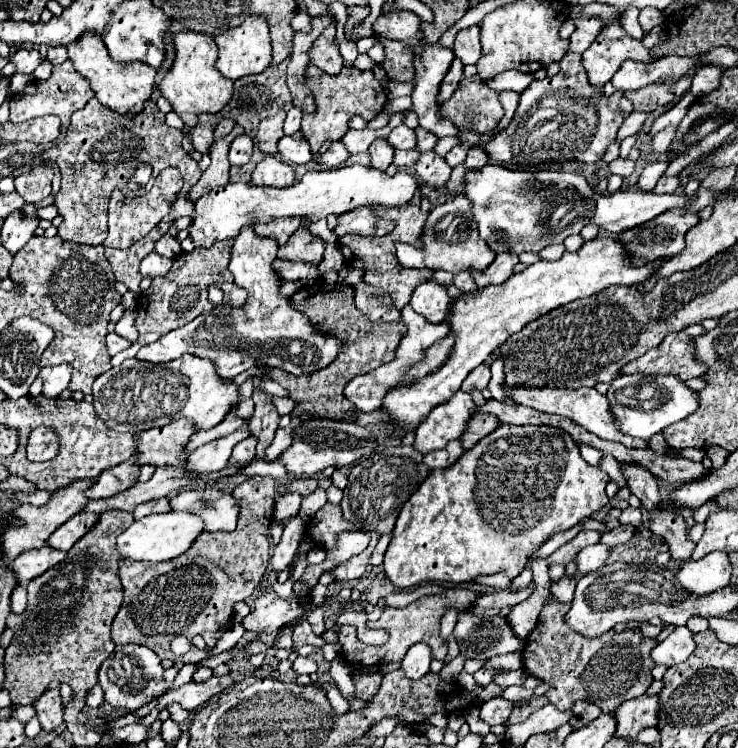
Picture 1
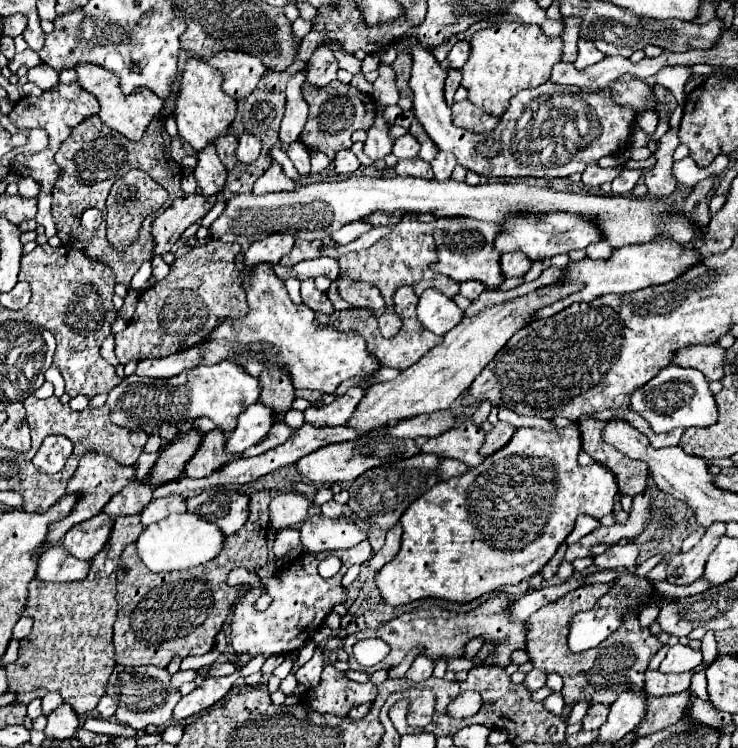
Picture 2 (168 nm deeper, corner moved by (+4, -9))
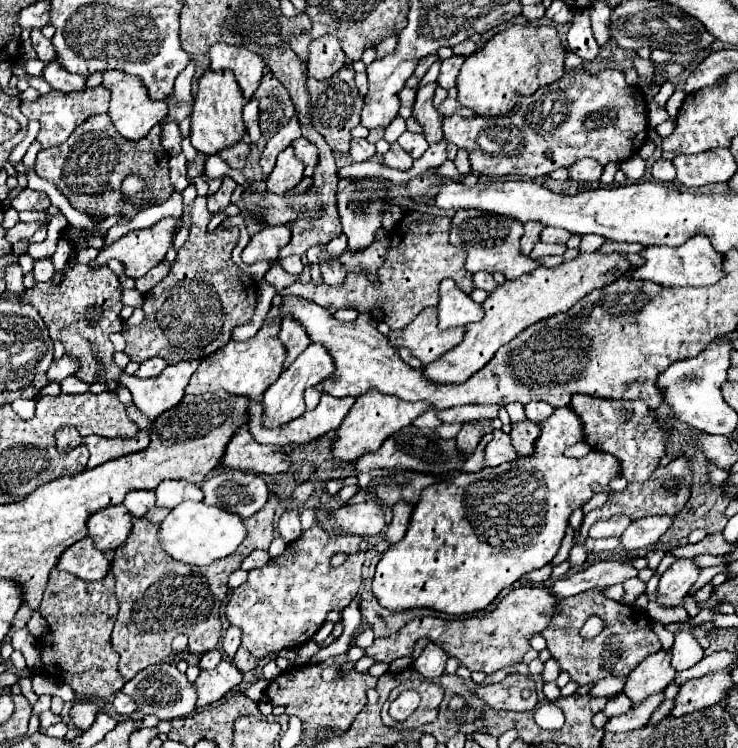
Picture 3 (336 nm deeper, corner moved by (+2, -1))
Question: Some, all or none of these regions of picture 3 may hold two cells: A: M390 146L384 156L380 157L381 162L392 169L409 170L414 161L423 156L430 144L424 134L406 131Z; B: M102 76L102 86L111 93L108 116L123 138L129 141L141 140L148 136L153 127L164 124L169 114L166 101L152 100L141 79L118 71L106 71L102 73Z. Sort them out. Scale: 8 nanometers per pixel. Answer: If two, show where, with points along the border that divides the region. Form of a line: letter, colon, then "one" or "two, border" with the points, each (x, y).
A: two, border (396, 142), (405, 151), (414, 160)
B: one

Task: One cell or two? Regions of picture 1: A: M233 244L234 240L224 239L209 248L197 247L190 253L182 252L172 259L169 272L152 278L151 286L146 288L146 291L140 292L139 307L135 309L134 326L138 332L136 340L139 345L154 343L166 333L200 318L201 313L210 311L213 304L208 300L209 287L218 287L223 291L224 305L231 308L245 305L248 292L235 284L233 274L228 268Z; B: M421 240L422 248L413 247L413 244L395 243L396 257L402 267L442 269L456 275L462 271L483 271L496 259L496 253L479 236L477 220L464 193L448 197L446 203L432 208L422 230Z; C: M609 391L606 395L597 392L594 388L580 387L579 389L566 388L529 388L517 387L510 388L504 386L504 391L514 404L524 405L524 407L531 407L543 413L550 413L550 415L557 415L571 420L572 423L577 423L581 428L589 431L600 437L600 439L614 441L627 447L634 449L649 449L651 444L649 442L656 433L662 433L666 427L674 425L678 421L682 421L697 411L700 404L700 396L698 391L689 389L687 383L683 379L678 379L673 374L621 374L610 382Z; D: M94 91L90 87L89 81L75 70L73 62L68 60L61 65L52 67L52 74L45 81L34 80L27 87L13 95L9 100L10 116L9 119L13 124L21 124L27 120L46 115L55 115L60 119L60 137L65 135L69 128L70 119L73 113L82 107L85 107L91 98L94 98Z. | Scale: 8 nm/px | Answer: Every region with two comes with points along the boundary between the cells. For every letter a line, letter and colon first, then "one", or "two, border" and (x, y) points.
A: one
B: one
C: two, border (606, 395), (609, 409), (616, 424), (626, 434), (648, 441)
D: one

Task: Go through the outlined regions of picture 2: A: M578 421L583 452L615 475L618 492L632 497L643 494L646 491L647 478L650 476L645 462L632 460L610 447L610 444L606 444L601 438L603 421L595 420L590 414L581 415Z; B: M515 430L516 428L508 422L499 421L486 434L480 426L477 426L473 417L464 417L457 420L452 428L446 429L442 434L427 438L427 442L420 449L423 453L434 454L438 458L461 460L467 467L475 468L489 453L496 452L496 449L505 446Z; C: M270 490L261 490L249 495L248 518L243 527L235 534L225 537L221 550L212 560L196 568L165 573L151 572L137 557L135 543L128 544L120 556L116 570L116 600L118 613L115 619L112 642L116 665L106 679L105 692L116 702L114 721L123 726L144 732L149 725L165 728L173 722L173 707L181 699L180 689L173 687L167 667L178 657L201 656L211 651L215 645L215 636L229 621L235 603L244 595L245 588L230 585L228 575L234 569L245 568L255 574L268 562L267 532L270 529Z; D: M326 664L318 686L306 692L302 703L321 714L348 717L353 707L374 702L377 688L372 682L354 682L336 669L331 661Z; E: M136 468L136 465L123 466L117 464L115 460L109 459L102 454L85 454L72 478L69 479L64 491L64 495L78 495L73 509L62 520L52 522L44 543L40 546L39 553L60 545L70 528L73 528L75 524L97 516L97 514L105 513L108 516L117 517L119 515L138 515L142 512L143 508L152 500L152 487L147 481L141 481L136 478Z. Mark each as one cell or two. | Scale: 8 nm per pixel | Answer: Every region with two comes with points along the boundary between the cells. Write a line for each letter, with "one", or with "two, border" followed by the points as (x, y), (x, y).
A: one
B: two, border (485, 433), (477, 450), (477, 453), (482, 458)
C: two, border (116, 664), (140, 665), (148, 663), (166, 669)
D: one
E: two, border (135, 476), (133, 475), (104, 504), (101, 508), (102, 512)

